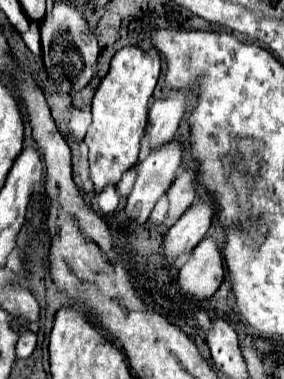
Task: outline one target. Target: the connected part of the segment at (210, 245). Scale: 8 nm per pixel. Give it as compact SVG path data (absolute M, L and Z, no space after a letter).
M207 235L181 267L179 285L193 299L207 299L219 289L223 275L221 243L213 235Z

